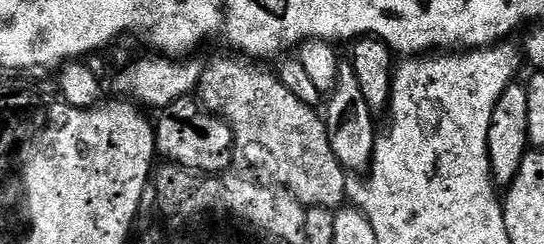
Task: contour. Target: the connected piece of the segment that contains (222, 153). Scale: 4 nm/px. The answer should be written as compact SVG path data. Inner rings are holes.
M193 96L176 99L176 103L161 110L157 117L154 125L154 144L159 158L198 175L222 175L229 170L226 169L229 165L235 164L234 136L228 123L203 109Z

